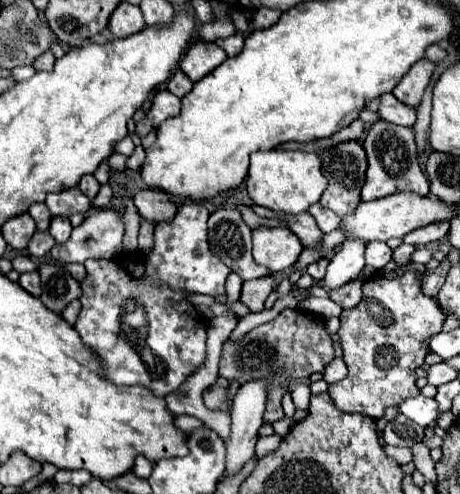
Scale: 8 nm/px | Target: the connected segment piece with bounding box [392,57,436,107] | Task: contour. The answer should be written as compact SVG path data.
M426 57L420 59L420 61L414 63L412 69L402 77L402 81L394 87L392 93L394 93L402 103L406 103L406 105L410 105L410 107L418 107L420 101L422 101L424 89L426 89L428 81L430 81L430 77L432 77L432 73L434 73L434 69L436 69L436 65L434 65L430 59L426 59Z

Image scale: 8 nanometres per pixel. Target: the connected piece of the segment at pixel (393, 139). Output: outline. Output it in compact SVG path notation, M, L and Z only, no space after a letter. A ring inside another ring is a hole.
M376 121L364 143L362 143L366 157L368 157L368 171L366 171L366 183L362 187L362 201L374 201L398 191L412 189L418 195L428 195L428 179L420 171L418 159L416 159L416 143L414 143L414 129L392 125L388 121Z

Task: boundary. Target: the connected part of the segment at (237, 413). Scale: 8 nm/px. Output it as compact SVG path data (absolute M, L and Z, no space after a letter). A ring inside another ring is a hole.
M250 381L242 385L232 403L232 427L226 439L226 471L224 477L236 475L246 461L252 459L266 407L268 381Z

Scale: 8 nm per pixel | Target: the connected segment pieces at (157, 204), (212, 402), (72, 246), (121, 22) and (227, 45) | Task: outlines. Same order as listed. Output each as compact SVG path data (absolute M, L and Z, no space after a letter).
M156 189L136 191L134 203L136 203L140 215L154 223L172 221L178 213L178 205L174 201L170 201L170 197L164 191L156 191Z
M218 381L214 386L210 386L208 390L203 393L203 400L206 407L213 411L225 411L229 412L230 407L227 404L228 396L228 381Z
M100 209L100 211L90 211L86 219L72 229L72 235L66 243L56 243L50 251L52 259L64 265L70 263L83 264L86 259L112 259L122 251L122 237L124 237L124 223L122 215L112 211L112 209Z
M120 3L110 17L110 31L114 37L130 37L146 27L142 11L130 3Z
M234 33L232 37L220 39L220 41L216 41L216 43L226 51L228 57L234 57L234 55L238 55L238 53L242 51L242 47L244 47L244 37L238 35L238 33Z

